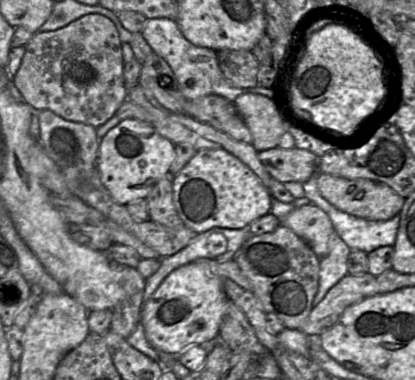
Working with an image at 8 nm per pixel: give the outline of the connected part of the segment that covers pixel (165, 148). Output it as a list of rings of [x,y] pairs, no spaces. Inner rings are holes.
[[[125,119],[100,140],[97,169],[113,200],[127,205],[134,200],[145,199],[161,179],[170,175],[175,158],[175,144],[161,136],[150,123]]]

